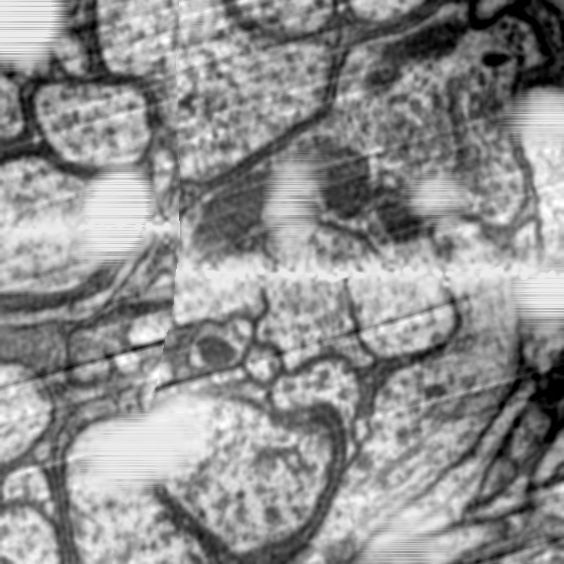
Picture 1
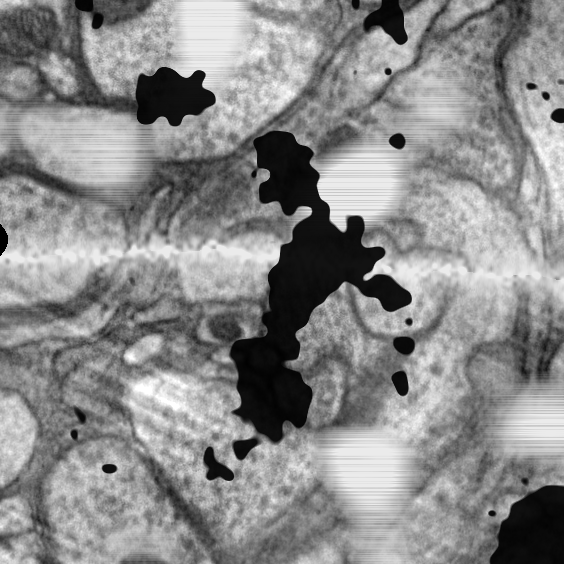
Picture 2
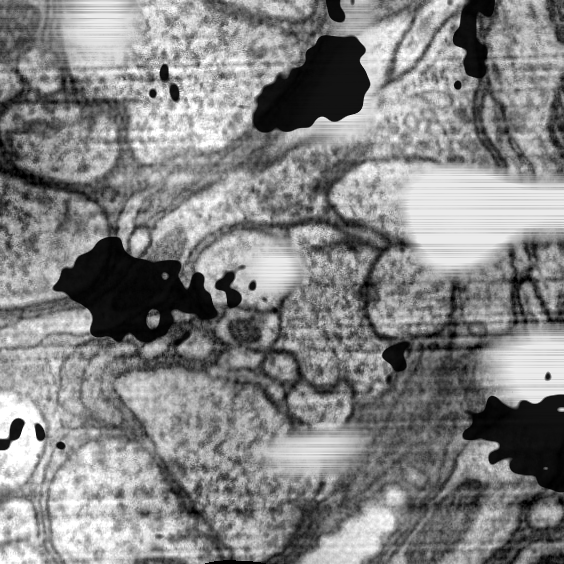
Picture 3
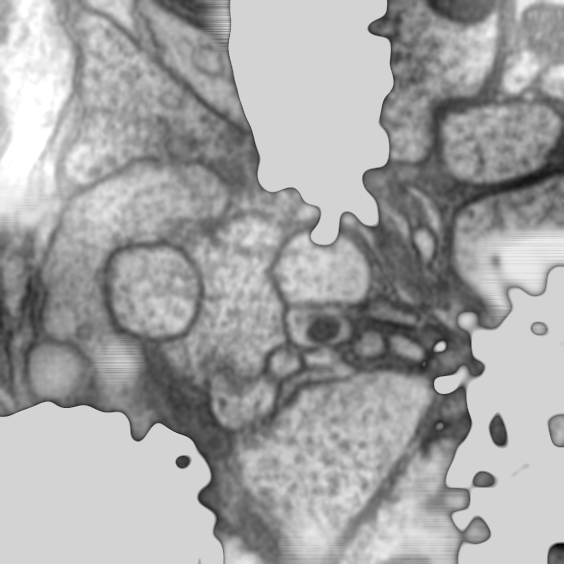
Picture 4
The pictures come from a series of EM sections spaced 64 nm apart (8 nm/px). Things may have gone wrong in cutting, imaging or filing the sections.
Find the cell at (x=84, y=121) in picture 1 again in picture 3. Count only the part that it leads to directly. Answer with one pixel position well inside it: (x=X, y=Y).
(x=66, y=143)

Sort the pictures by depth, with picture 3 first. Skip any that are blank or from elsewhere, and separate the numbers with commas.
3, 4, 2, 1

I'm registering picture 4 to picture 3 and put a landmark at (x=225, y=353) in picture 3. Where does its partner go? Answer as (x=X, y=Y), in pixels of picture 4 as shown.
(x=338, y=353)

